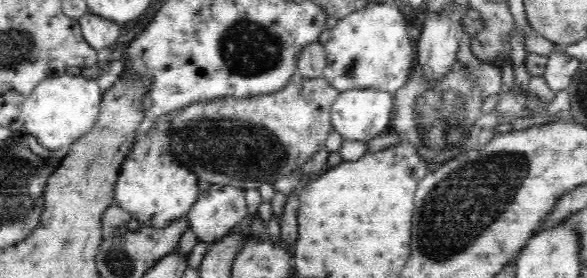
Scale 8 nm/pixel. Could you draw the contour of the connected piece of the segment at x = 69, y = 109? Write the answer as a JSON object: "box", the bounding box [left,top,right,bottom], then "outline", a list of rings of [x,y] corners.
{"box":[22,73,103,151],"outline":[[[65,73],[43,79],[39,87],[23,103],[22,135],[35,136],[42,146],[53,151],[62,146],[70,146],[96,124],[101,111],[102,98],[103,91],[97,84],[97,79],[86,80],[80,73]]]}

